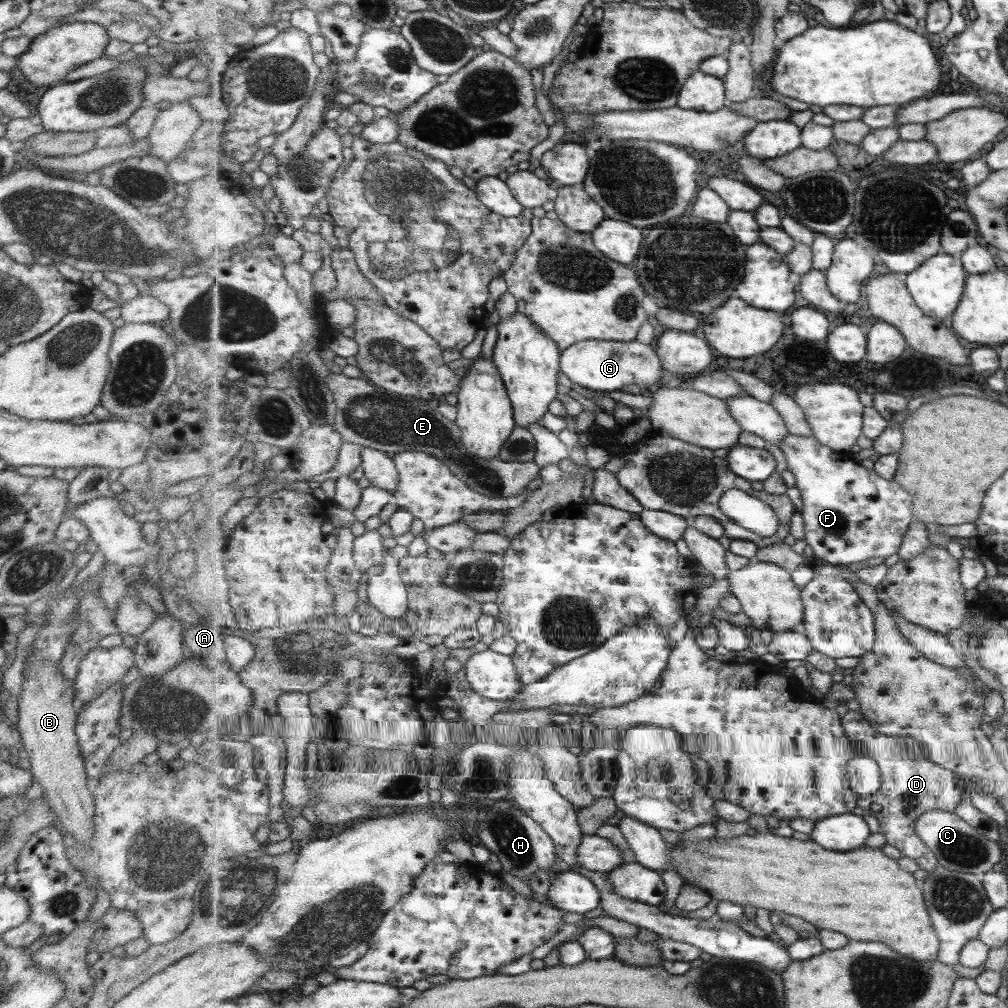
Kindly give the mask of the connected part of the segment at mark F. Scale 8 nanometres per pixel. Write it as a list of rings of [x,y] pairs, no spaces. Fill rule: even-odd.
[[[789,433],[784,441],[780,444],[780,450],[788,463],[788,470],[795,476],[796,488],[800,491],[803,500],[803,509],[801,511],[806,524],[806,542],[812,548],[814,555],[821,558],[823,562],[831,565],[855,564],[855,562],[863,562],[869,558],[889,558],[893,554],[898,554],[902,547],[906,534],[909,532],[910,524],[913,522],[913,496],[903,488],[895,480],[887,480],[886,477],[879,476],[874,469],[867,470],[854,460],[848,452],[837,452],[835,449],[829,448],[827,445],[821,444],[815,437],[799,436]]]

